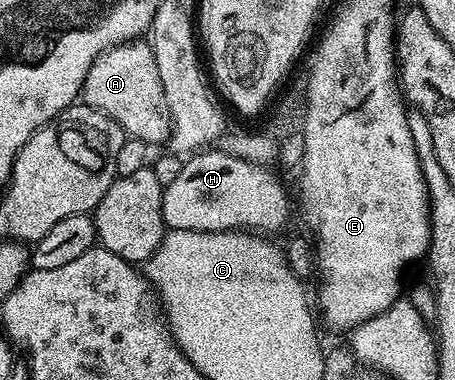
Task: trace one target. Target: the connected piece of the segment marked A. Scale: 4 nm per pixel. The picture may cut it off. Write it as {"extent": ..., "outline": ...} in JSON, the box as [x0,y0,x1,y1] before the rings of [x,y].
{"extent":[81,40,173,146],"outline":[[[148,40],[127,41],[123,45],[114,45],[98,55],[91,71],[87,71],[87,79],[81,88],[81,97],[84,104],[90,105],[92,109],[100,109],[111,119],[115,119],[115,123],[119,123],[119,127],[132,140],[134,137],[135,140],[142,141],[145,145],[161,146],[168,142],[173,124],[169,121],[169,108],[165,105],[163,83],[159,83],[155,55]]]}

